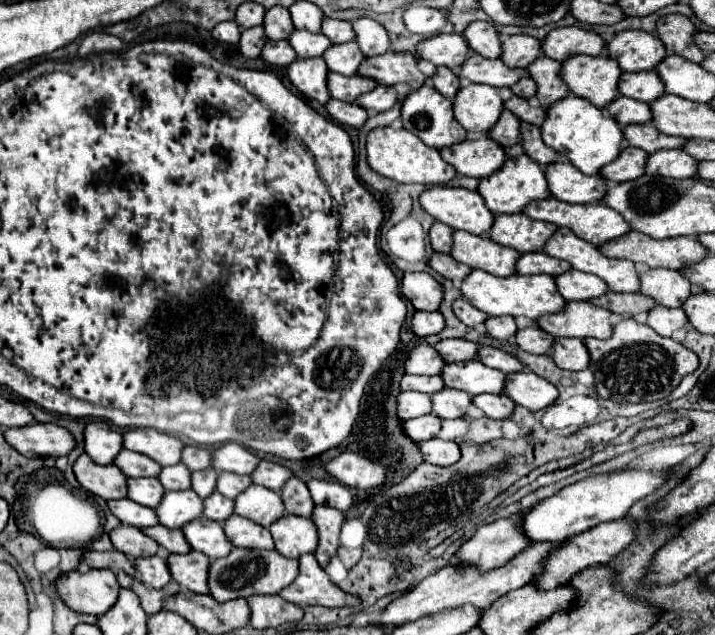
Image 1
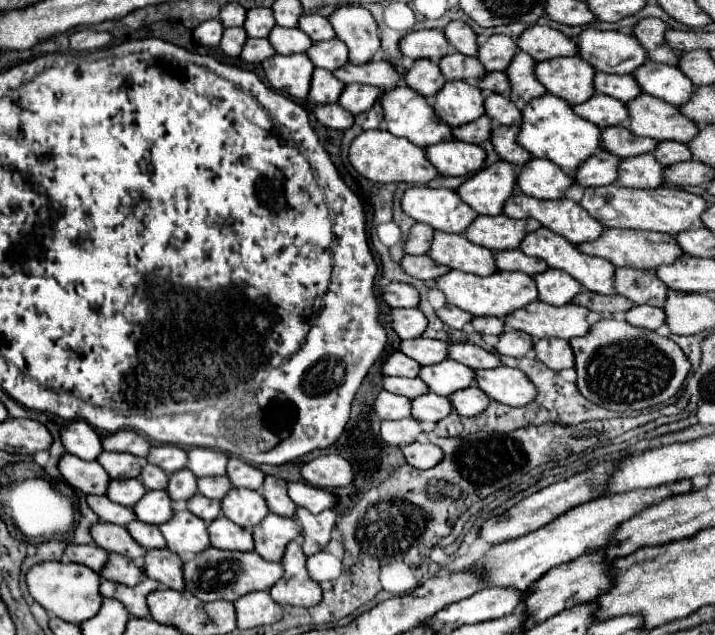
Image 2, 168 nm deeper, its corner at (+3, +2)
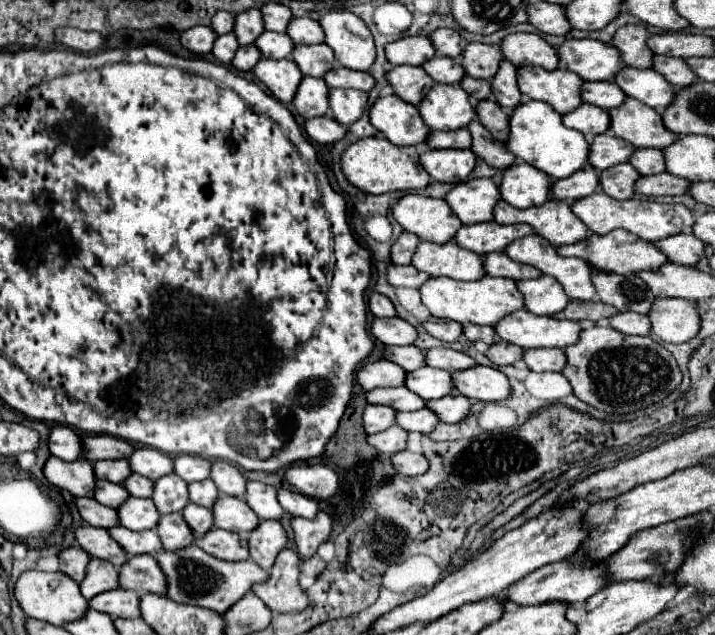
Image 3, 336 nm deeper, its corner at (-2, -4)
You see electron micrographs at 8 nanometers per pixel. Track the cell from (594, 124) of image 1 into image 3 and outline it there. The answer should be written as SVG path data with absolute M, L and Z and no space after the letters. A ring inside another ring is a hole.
M527 101L519 103L519 107L515 107L513 115L509 117L509 137L505 141L505 149L511 151L519 161L525 161L535 169L547 173L551 179L565 179L583 167L587 161L589 143L579 131L567 129L561 121L561 115L557 111L551 111L547 103Z

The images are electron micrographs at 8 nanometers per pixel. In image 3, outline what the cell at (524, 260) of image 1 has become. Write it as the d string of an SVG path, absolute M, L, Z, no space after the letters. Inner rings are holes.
M487 253L483 257L483 271L485 271L485 275L507 277L507 279L513 279L513 281L541 277L541 273L535 271L535 267L515 263L509 257L505 257L505 253Z

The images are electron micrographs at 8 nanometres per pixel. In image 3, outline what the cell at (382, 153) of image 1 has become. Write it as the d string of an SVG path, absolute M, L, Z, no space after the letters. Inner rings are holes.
M367 137L349 145L341 155L341 171L345 179L361 189L363 193L389 193L389 191L407 191L407 189L423 189L429 185L431 177L423 167L419 167L419 153L415 147L397 147L387 139Z

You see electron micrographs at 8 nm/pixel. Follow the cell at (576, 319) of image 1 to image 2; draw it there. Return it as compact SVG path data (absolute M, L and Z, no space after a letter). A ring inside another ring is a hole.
M534 301L524 309L510 313L504 319L506 327L516 331L524 331L534 339L542 337L558 337L558 339L572 339L578 335L586 335L590 331L590 323L586 321L588 309L580 305L562 305L554 307L542 301Z

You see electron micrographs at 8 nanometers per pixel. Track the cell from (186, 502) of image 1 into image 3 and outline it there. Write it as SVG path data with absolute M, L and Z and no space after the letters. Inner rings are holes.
M129 497L121 503L117 509L119 515L119 525L131 531L143 531L143 529L153 529L155 523L159 521L159 513L155 511L155 505L151 499L135 499Z

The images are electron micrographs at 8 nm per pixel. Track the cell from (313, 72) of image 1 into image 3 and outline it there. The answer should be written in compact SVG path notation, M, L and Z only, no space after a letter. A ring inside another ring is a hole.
M261 59L253 67L253 75L271 91L275 99L279 99L285 105L291 103L299 81L303 79L299 67L295 67L291 59Z

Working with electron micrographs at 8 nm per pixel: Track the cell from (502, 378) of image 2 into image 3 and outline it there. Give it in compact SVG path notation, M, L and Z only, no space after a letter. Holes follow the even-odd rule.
M475 365L465 371L455 371L455 375L451 375L451 381L457 393L487 403L505 399L511 389L507 377L501 371L483 365Z

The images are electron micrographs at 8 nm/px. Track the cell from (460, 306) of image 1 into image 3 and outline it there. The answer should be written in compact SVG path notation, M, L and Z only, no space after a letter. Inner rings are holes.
M429 317L425 323L423 323L425 331L435 337L435 339L441 339L441 341L457 341L457 337L463 333L463 327L455 321L441 321L441 319L435 319L435 317Z

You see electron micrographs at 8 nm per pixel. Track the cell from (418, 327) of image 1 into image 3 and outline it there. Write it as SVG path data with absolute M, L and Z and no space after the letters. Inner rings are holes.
M399 317L375 319L371 325L371 333L383 345L413 345L415 341L415 329Z

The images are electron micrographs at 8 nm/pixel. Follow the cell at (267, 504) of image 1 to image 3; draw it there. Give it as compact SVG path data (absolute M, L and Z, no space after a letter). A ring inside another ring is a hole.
M219 495L213 505L213 525L239 535L245 535L257 527L259 517L239 497Z

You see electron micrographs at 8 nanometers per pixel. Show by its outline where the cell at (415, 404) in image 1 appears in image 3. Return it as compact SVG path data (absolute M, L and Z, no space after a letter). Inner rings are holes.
M367 405L363 411L363 427L365 431L371 433L379 433L385 431L387 427L395 425L395 411L387 409L387 407L379 407L379 405Z

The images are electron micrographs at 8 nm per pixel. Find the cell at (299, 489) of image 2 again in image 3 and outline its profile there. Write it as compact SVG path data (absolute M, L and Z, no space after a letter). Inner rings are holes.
M277 489L277 501L293 517L313 519L313 515L317 515L317 511L319 511L319 505L311 497L299 495L289 489Z

